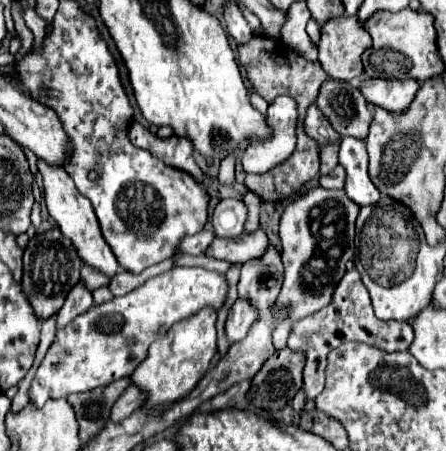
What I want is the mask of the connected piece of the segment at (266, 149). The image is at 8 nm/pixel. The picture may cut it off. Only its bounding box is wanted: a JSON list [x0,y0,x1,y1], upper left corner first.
[241,95,297,173]

